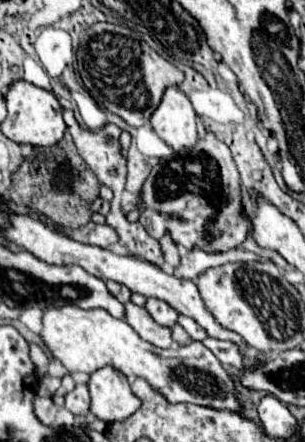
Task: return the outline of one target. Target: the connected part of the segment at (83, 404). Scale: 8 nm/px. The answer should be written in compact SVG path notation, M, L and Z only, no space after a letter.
M75 386L65 396L65 408L71 410L75 416L87 416L89 414L89 404L91 404L91 396L89 396L87 386Z

